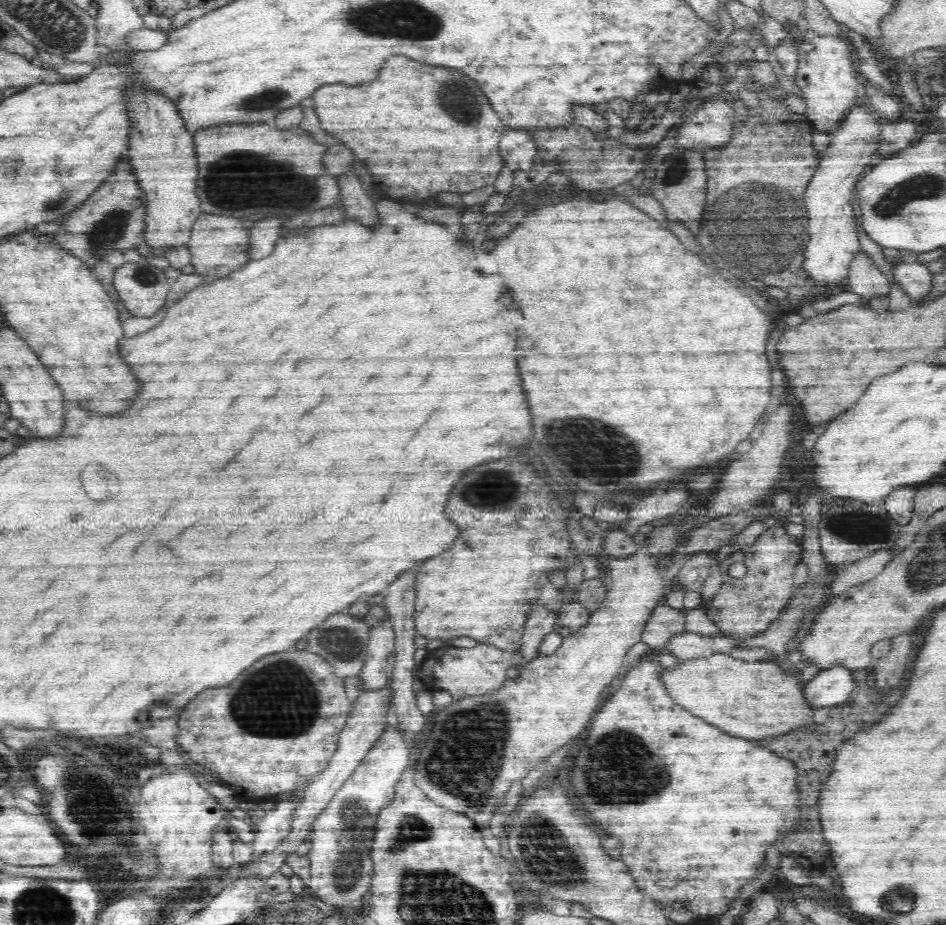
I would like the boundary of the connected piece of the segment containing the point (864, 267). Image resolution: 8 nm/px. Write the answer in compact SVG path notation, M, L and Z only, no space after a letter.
M858 250L852 256L851 269L846 282L846 290L863 299L889 295L891 287L888 278L878 270L876 263L865 252Z

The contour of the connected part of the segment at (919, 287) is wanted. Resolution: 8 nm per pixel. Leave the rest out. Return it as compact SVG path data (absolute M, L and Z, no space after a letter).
M892 260L892 278L913 302L920 301L930 290L930 271L922 263Z

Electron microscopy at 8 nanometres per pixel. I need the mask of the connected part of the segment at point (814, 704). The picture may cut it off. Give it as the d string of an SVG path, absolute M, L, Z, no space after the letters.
M840 666L820 671L814 678L802 683L804 702L818 716L834 705L844 702L852 691L854 682L851 671Z

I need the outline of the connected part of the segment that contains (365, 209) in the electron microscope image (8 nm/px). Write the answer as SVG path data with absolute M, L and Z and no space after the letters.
M352 171L341 174L336 179L341 190L339 206L344 214L350 220L356 220L368 228L378 226L382 218L368 193L362 188L362 183L352 174Z

